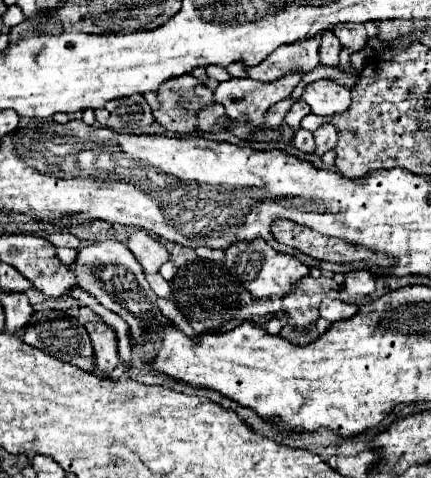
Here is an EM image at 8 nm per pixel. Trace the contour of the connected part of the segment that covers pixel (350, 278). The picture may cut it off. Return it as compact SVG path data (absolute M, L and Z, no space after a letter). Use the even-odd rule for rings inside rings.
M355 270L345 274L345 282L343 288L347 294L351 296L365 296L371 294L375 290L375 276L367 270Z

